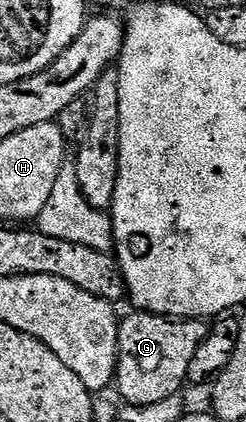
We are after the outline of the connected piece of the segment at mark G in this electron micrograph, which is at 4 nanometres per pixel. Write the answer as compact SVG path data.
M134 312L124 317L119 326L119 365L117 387L127 402L135 406L155 406L171 398L188 381L187 373L198 346L207 338L209 326L201 318L173 318L165 314Z

